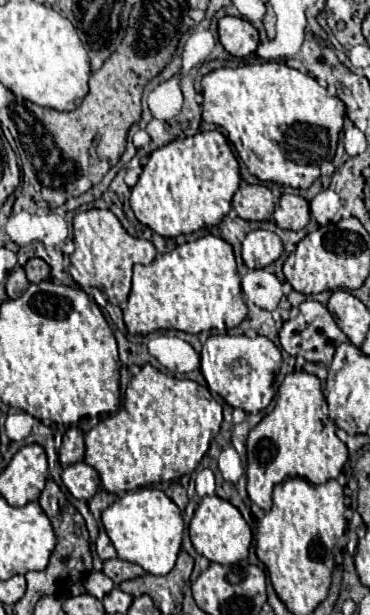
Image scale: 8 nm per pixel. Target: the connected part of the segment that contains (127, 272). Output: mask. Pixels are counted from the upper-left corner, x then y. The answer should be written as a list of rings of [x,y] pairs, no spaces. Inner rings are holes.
[[[86,210],[74,216],[74,246],[76,250],[70,256],[68,272],[76,284],[82,288],[96,286],[100,292],[108,296],[108,300],[116,306],[124,304],[130,294],[132,266],[150,264],[156,258],[156,248],[152,242],[144,238],[130,236],[120,220],[110,210]]]

